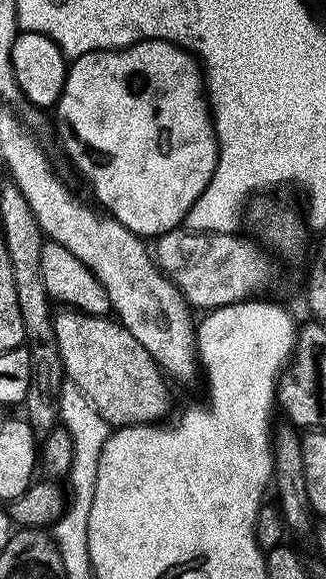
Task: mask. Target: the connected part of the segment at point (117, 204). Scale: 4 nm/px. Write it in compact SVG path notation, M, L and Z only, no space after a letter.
M145 39L130 47L124 47L121 51L93 51L82 55L69 64L66 84L56 104L57 111L58 135L62 138L62 147L66 150L67 157L74 162L75 169L90 182L95 197L107 207L103 208L117 223L143 237L157 237L185 224L188 209L192 209L196 197L204 193L218 164L218 138L214 132L214 117L210 114L210 100L206 94L202 64L190 52L163 39Z

